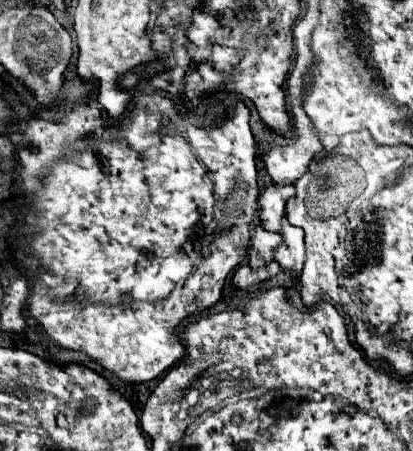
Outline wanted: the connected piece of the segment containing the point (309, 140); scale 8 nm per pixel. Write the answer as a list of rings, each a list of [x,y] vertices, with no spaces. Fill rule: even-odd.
[[[298,102],[298,114],[296,106],[292,104],[292,128],[294,134],[288,138],[288,144],[284,146],[270,146],[264,154],[264,164],[268,174],[278,184],[290,184],[298,180],[302,174],[308,172],[308,166],[312,158],[322,152],[322,144],[312,128],[310,118],[302,110],[302,102]]]

